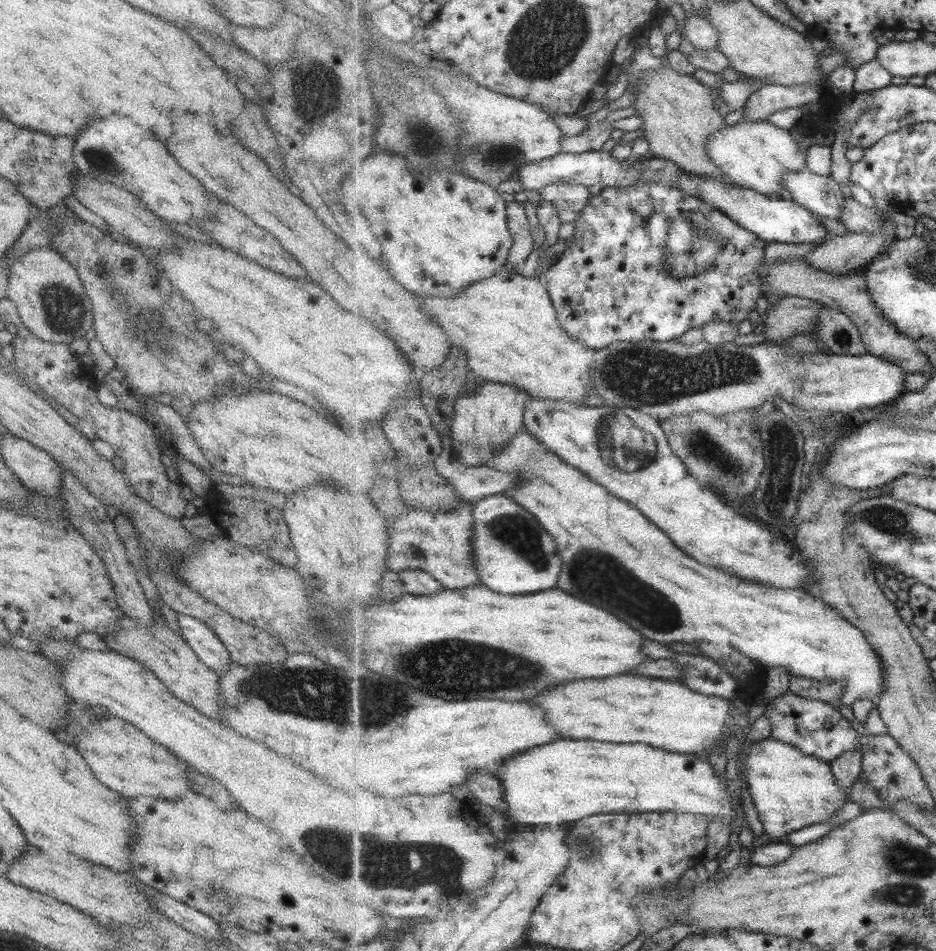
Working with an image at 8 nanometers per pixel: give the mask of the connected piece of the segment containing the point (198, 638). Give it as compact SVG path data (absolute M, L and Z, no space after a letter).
M177 613L178 626L183 640L207 668L220 674L229 668L231 662L227 649L201 620Z

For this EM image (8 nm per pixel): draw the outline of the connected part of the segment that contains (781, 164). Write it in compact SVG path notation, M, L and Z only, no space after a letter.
M739 121L721 128L707 142L707 153L711 161L739 188L749 188L761 194L779 194L788 198L783 178L793 172L808 168L807 152L793 140L791 132L766 121Z

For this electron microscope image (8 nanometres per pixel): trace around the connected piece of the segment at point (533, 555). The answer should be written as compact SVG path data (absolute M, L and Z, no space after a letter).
M507 495L486 496L473 504L473 556L481 580L503 594L533 594L555 588L563 570L563 558L557 550L557 540L539 520Z

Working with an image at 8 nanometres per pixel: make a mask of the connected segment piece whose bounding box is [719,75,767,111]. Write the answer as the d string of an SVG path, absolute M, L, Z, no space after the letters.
M747 77L734 82L723 82L719 87L721 110L736 111L746 106L749 97L757 90L761 89L762 84L766 84L761 78Z

